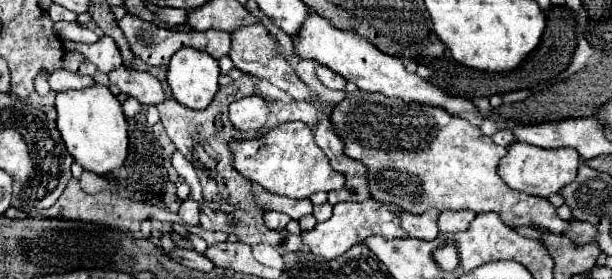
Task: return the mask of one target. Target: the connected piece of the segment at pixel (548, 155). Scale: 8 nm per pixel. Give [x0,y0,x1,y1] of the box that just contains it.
[499,140,579,196]

